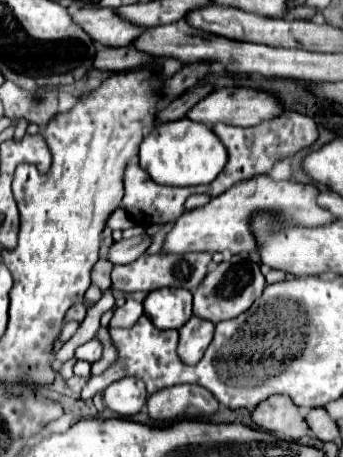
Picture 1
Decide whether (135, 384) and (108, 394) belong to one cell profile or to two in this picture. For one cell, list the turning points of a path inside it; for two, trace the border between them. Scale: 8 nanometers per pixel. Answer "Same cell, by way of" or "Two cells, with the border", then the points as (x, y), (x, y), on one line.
Same cell, by way of (121, 387)

